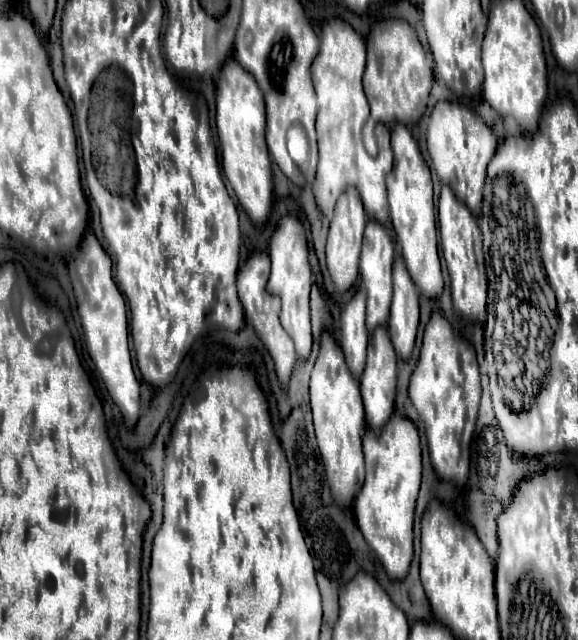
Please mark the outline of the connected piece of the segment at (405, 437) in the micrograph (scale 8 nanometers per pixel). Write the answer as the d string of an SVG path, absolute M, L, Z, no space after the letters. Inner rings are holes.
M394 415L380 435L374 435L368 429L364 433L364 459L366 481L354 501L356 523L360 519L360 531L380 557L386 575L394 581L402 581L408 575L414 555L414 507L422 473L420 443L414 423L406 417Z

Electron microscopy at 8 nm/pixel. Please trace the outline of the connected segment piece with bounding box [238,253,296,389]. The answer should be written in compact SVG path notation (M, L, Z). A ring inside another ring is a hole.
M254 253L250 255L250 259L244 263L244 267L240 267L238 271L238 297L244 305L244 313L246 313L246 321L254 327L256 335L260 337L260 341L264 343L264 347L268 349L268 353L274 359L274 369L278 375L278 381L284 389L288 389L290 383L290 373L292 367L296 363L296 351L294 351L294 343L288 337L288 333L282 329L280 319L278 319L278 311L280 311L280 299L274 297L272 293L266 291L266 283L270 277L270 257L268 253Z

